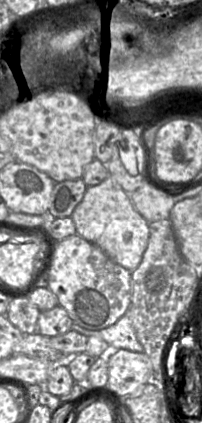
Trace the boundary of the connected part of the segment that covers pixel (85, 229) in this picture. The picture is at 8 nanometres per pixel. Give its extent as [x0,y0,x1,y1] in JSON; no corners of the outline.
[72,176,149,272]

